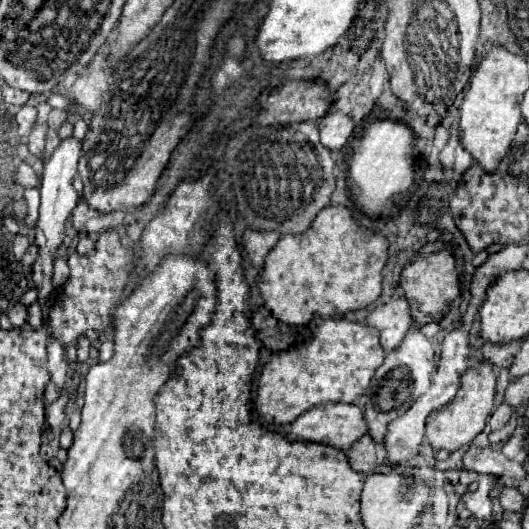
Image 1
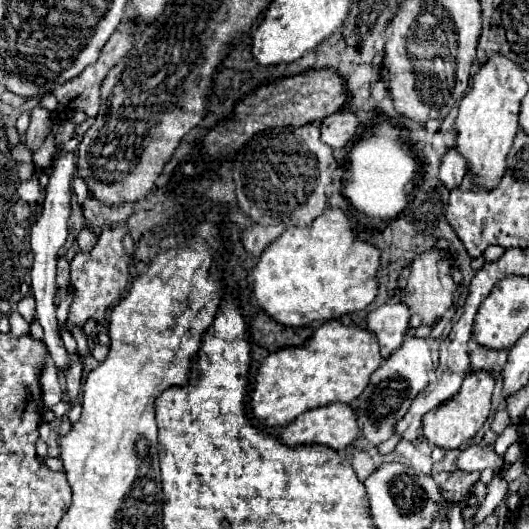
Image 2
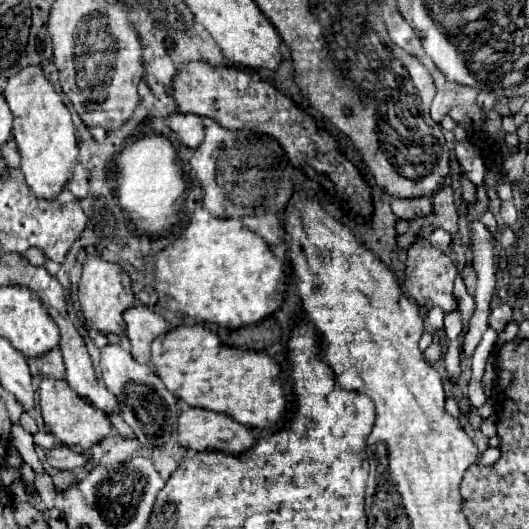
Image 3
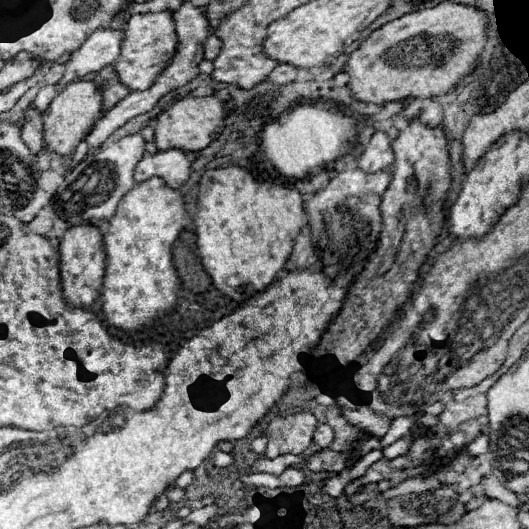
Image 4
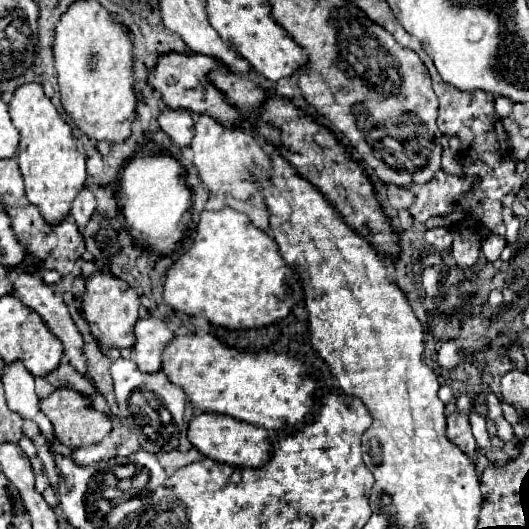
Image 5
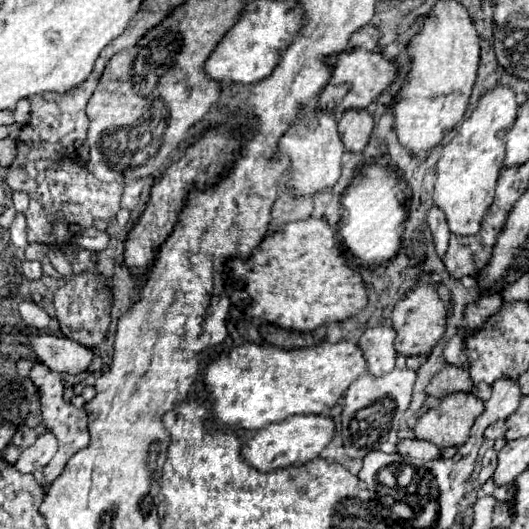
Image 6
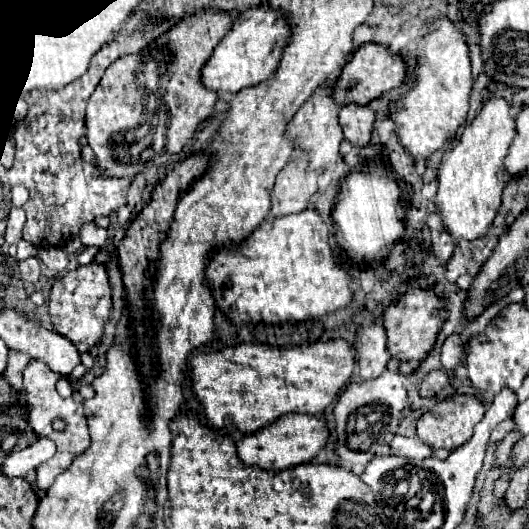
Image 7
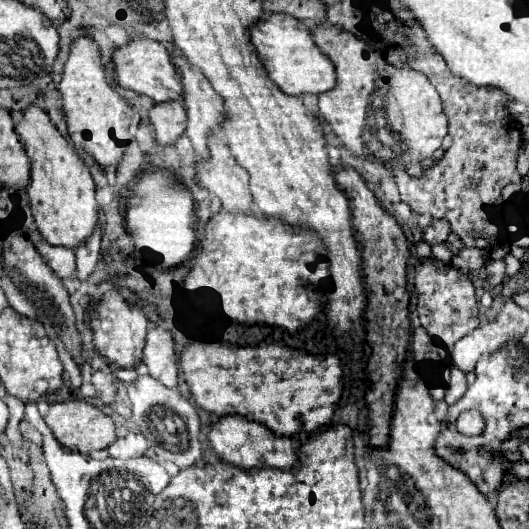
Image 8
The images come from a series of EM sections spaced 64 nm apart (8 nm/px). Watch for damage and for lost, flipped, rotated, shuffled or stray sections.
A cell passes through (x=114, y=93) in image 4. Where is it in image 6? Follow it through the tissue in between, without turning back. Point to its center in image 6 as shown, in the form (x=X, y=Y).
(x=450, y=380)

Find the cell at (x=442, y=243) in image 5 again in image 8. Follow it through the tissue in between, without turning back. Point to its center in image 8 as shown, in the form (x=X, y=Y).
(x=435, y=233)

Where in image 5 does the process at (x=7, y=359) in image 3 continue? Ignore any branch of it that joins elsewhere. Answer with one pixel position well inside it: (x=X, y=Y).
(x=18, y=384)

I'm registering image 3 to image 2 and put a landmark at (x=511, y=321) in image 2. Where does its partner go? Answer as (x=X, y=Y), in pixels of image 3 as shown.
(x=17, y=321)

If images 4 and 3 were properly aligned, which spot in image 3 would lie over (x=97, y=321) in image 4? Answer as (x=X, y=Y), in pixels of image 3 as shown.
(x=278, y=437)

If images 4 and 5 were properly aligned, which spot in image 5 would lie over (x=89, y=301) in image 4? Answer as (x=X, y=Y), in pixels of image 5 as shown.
(x=257, y=439)

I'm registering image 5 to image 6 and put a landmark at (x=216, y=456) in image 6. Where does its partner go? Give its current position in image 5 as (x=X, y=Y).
(x=309, y=455)

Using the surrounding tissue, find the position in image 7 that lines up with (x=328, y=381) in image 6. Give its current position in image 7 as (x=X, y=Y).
(x=323, y=380)

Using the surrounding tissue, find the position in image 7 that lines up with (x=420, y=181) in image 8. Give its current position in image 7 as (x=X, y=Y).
(x=108, y=181)

